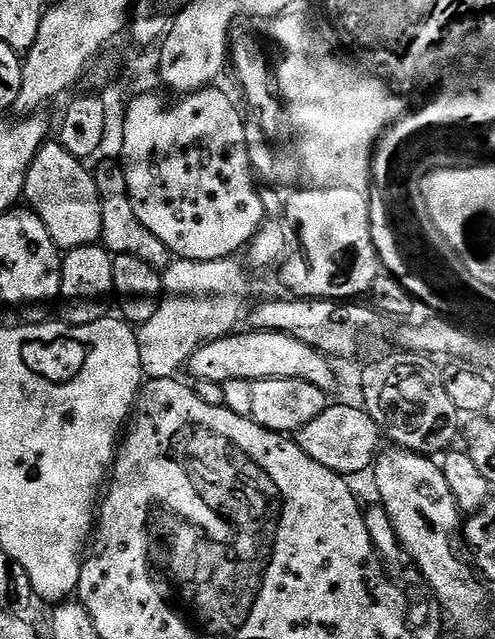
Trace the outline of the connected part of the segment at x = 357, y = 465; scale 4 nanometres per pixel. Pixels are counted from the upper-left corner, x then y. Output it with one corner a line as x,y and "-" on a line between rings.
329,404
322,415
318,415
318,419
295,434
296,444
306,451
306,455
310,455
310,459
314,459
314,463
322,463
322,467
330,467
330,471
341,475
364,473
367,469
369,472
373,468
382,449
382,434
367,409
356,405

